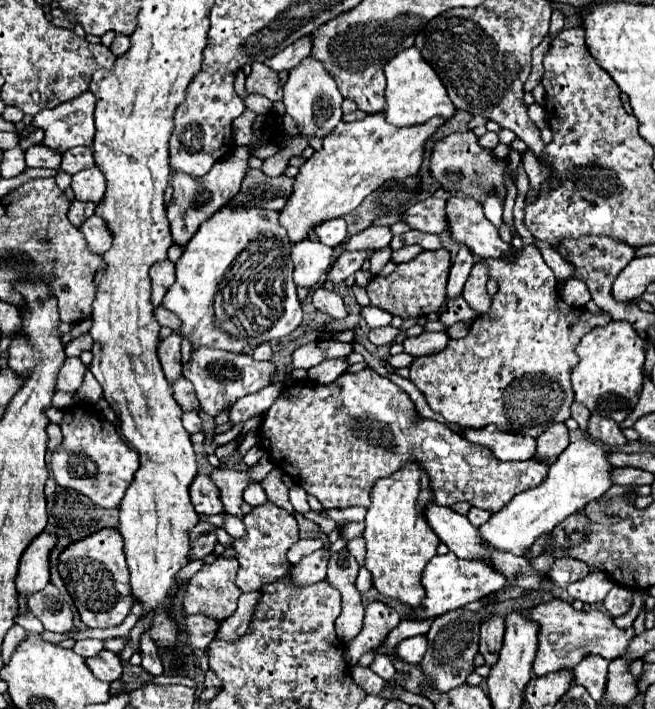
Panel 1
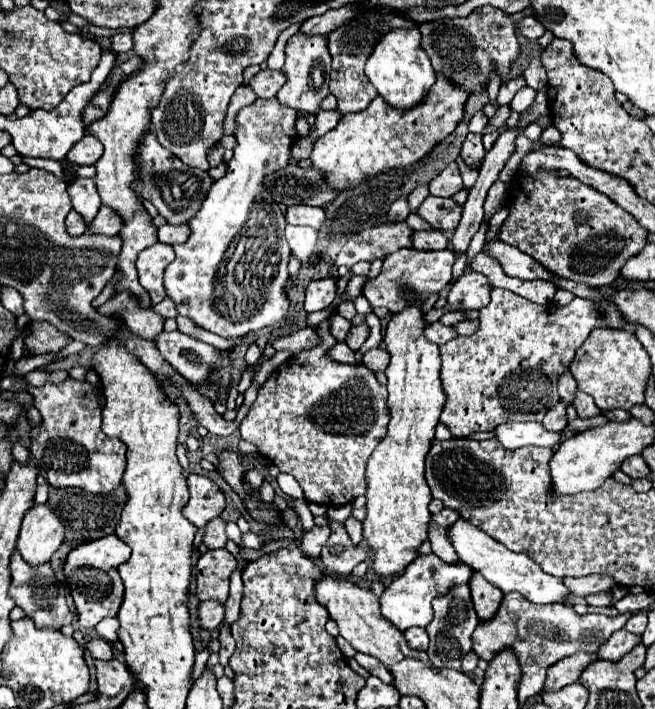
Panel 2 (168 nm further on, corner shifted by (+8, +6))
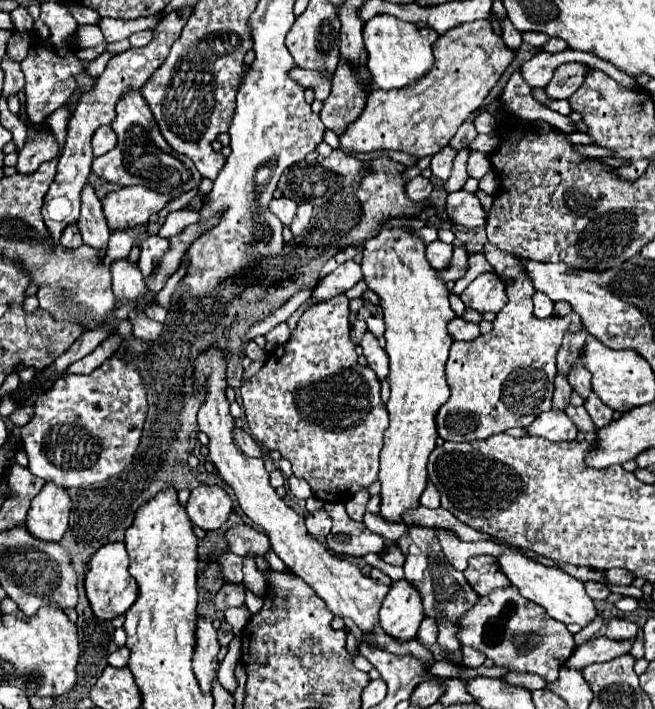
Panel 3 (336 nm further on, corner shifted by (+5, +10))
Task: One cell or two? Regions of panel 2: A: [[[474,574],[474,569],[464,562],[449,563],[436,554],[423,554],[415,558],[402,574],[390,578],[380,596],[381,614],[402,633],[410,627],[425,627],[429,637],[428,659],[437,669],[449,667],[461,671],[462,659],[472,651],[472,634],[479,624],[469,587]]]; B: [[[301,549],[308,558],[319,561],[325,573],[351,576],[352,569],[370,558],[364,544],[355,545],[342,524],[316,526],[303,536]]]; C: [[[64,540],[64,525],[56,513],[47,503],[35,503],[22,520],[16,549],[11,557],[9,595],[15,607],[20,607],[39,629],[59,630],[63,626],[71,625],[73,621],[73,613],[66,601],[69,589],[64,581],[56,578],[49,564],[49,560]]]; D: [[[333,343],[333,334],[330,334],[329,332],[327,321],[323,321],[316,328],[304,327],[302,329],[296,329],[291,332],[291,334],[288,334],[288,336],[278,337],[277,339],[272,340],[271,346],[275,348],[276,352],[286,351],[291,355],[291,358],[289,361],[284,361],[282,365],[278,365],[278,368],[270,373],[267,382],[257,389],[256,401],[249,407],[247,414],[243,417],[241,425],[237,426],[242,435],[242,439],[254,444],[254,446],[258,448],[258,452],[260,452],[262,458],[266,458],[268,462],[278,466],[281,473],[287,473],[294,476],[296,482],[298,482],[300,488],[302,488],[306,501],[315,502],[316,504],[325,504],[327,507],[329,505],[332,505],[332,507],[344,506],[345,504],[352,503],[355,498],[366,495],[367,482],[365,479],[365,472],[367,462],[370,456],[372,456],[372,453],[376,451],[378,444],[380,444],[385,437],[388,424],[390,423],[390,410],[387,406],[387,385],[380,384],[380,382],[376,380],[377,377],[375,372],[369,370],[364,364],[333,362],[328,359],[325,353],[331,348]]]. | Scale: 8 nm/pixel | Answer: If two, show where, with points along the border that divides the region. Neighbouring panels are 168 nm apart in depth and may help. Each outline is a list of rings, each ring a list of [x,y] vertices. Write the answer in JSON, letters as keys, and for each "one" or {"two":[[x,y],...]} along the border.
{"A":{"two":[[468,585],[456,585],[443,596],[436,597],[432,601],[432,619],[424,626]]},"B":{"two":[[329,524],[330,533],[321,547],[319,560]]},"C":{"two":[[15,551],[30,566],[48,563]]},"D":{"two":[[315,328],[314,331],[319,337],[319,341],[309,349],[300,350],[291,356]]}}

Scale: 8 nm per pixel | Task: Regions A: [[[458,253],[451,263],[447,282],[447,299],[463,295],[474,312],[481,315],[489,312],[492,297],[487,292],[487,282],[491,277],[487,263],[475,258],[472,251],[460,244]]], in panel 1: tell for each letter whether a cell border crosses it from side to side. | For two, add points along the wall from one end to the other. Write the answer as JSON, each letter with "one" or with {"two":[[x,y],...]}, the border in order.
{"A":{"two":[[476,258],[463,283],[461,294]]}}

